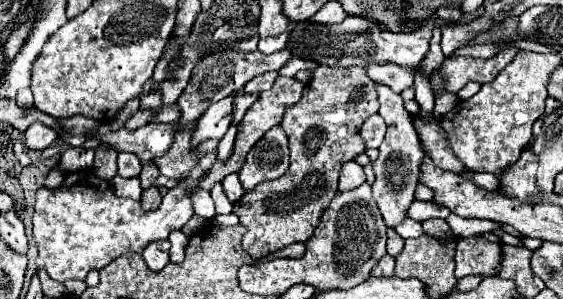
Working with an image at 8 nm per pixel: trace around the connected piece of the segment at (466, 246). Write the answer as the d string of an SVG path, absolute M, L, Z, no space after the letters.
M480 235L458 239L458 245L456 245L458 279L466 275L494 277L500 271L500 265L502 265L502 247L498 243L490 243Z

